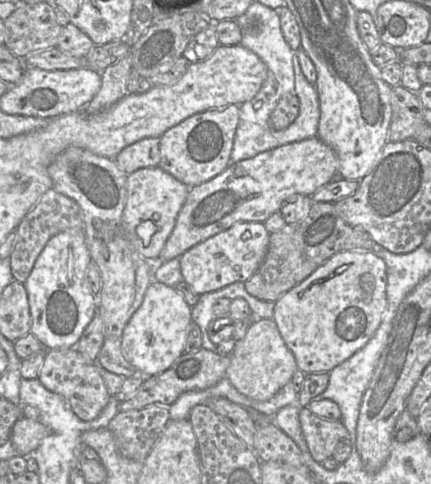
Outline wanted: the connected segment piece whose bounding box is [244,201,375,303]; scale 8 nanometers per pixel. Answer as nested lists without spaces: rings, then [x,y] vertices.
[[[312,202],[308,215],[271,233],[268,251],[258,270],[244,283],[246,291],[264,301],[276,302],[282,294],[310,276],[340,251],[371,250],[374,239],[363,228],[346,222],[332,202]]]

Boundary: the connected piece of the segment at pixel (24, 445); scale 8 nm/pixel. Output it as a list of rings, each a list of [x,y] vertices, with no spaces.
[[[21,416],[12,426],[10,441],[19,456],[37,449],[47,435],[47,428],[37,420]]]

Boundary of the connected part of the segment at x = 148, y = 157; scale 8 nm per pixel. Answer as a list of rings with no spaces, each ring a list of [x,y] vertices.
[[[144,138],[124,149],[115,157],[117,166],[126,174],[142,168],[157,167],[160,162],[160,138]]]

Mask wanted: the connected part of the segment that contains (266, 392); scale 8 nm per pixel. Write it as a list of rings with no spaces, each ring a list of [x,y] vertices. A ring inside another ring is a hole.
[[[255,319],[248,327],[246,335],[236,341],[230,353],[226,376],[240,393],[257,401],[266,401],[291,382],[297,370],[295,356],[283,340],[275,321]]]

